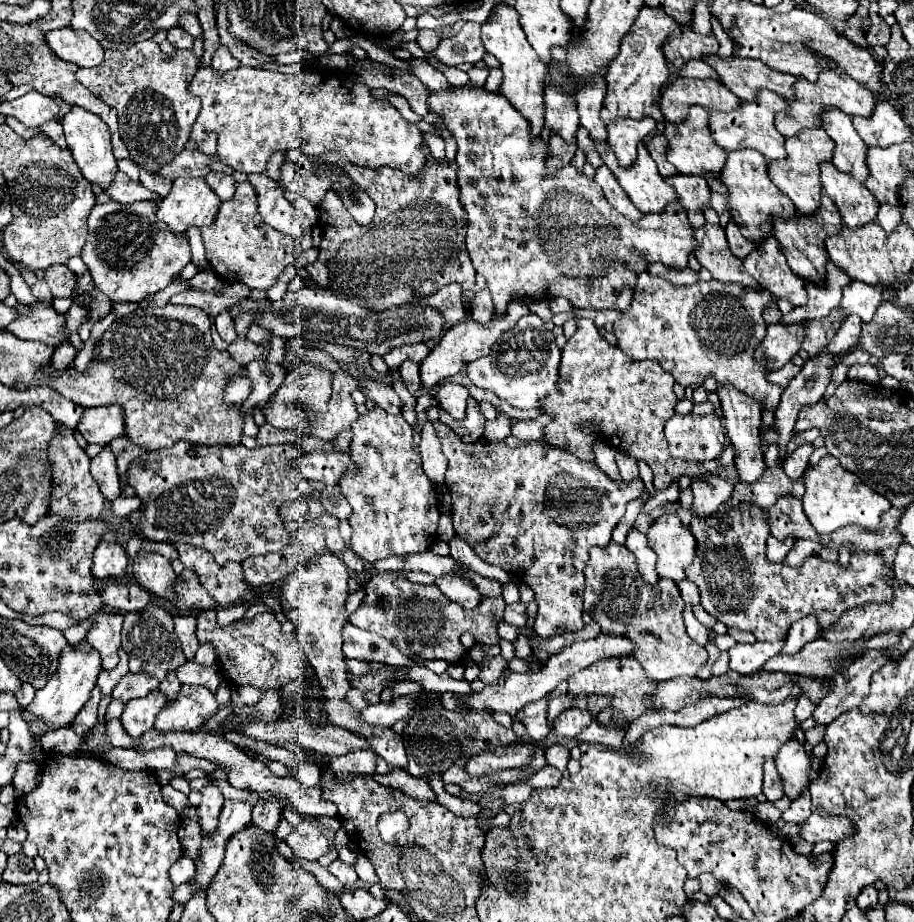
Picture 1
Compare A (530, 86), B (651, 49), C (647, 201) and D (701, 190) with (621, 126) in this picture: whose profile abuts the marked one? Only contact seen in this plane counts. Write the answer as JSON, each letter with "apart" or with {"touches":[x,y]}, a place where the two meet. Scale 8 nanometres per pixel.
{"A":"apart","B":{"touches":[633,118]},"C":{"touches":[616,156]},"D":"apart"}

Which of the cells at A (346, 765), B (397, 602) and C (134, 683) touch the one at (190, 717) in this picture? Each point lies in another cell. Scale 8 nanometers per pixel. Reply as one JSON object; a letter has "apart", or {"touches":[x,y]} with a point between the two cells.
{"A":"apart","B":"apart","C":"apart"}

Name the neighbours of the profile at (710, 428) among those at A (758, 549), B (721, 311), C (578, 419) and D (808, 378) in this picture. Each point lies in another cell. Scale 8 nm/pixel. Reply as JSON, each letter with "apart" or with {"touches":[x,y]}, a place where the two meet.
{"A":"apart","B":"apart","C":{"touches":[668,444]},"D":"apart"}

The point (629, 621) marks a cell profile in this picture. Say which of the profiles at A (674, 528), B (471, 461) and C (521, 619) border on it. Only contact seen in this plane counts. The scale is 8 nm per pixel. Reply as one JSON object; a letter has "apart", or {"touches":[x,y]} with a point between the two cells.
{"A":{"touches":[667,578]},"B":{"touches":[585,567]},"C":"apart"}

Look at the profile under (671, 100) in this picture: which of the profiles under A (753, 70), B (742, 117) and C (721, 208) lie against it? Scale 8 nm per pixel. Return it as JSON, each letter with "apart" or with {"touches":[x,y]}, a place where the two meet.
{"A":{"touches":[731,91]},"B":{"touches":[726,111]},"C":"apart"}

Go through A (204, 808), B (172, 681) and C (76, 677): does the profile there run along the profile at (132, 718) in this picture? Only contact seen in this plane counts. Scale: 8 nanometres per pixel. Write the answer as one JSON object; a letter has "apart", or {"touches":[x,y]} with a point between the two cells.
{"A":"apart","B":{"touches":[164,694]},"C":"apart"}

